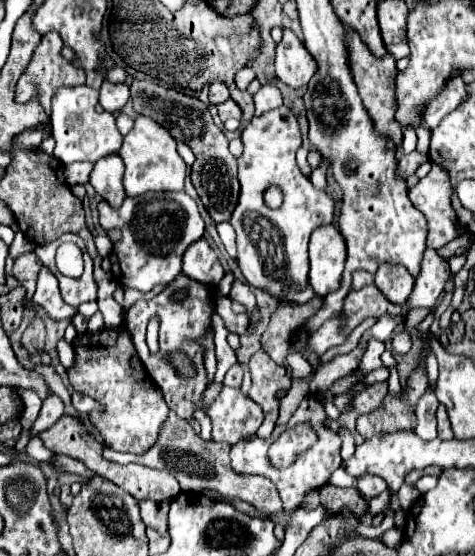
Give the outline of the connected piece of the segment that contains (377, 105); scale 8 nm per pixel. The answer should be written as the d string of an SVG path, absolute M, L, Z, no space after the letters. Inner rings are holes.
M346 27L346 51L350 55L350 73L354 75L354 83L358 87L358 93L362 95L362 103L366 107L366 111L370 111L370 119L374 119L374 127L378 127L378 133L384 133L386 139L394 139L394 145L400 147L402 143L402 129L400 123L396 121L394 113L396 113L396 97L394 97L394 77L398 73L396 69L396 59L392 55L384 55L384 57L374 57L372 51L366 47L366 43L360 39L358 31L354 31L352 27Z

